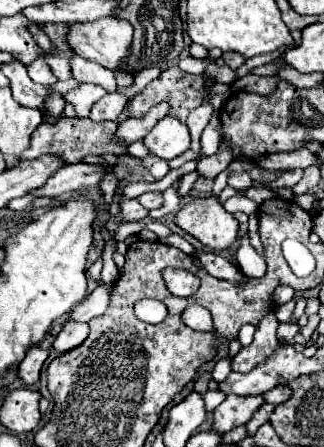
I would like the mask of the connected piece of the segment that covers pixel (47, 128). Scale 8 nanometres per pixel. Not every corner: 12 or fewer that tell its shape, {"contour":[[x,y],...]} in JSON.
{"contour":[[61,116],[43,122],[19,160],[57,154],[129,154],[115,122]]}

